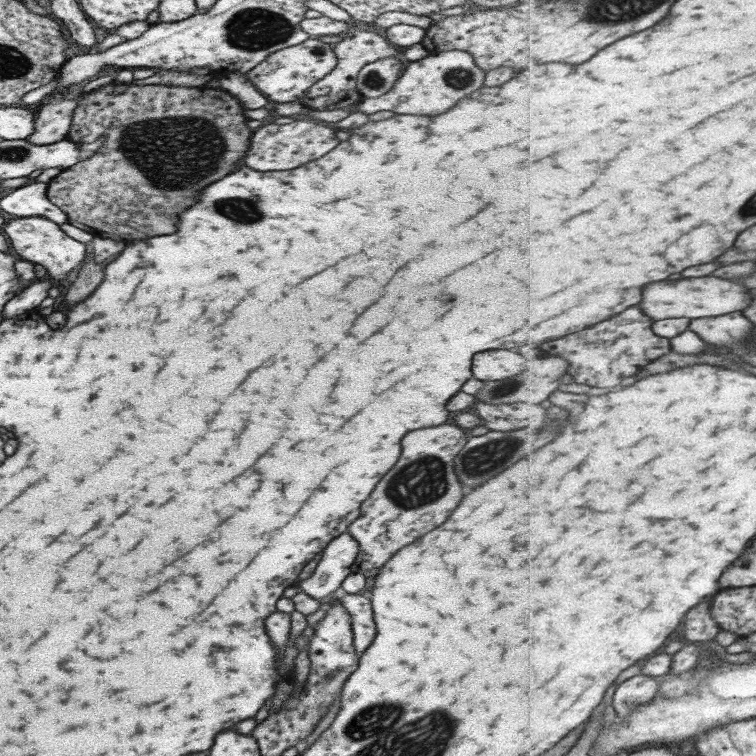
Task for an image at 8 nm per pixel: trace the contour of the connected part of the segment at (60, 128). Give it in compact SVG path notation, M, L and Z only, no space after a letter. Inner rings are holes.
M85 93L81 94L79 98L75 97L74 99L70 99L69 97L63 97L62 100L57 100L55 104L41 105L39 112L37 112L37 118L33 121L33 132L25 138L27 142L39 146L61 141L69 130L74 108L78 105L78 101L83 95L85 95Z

